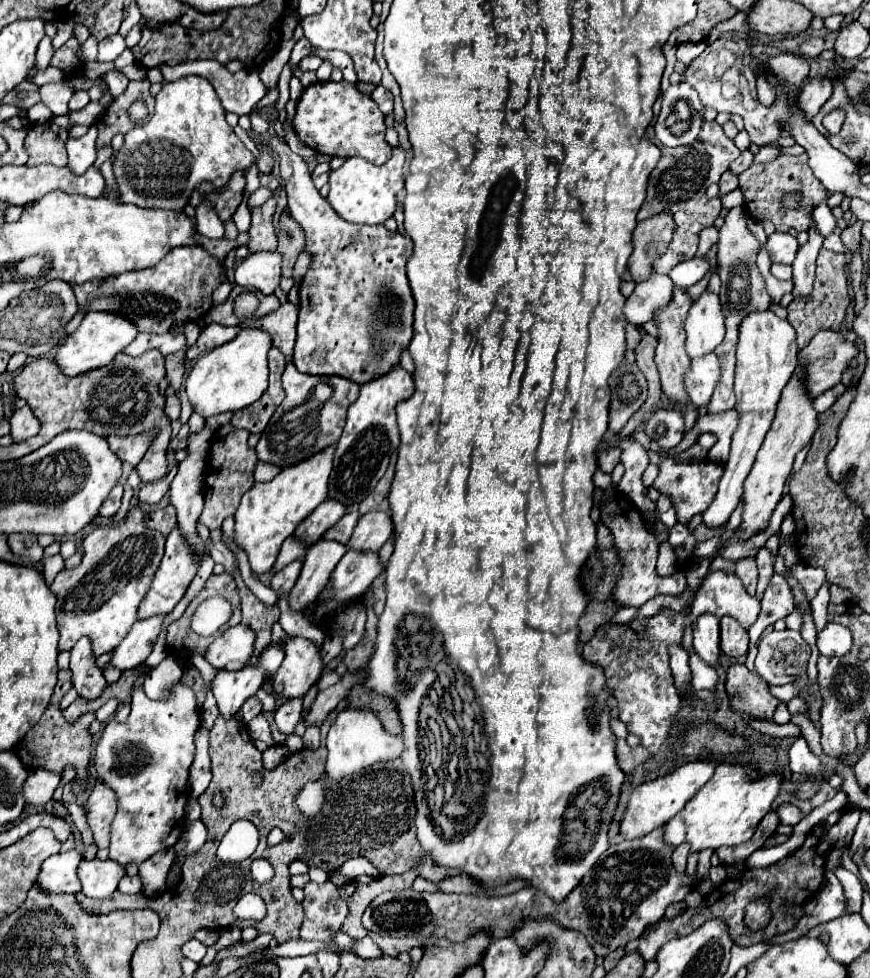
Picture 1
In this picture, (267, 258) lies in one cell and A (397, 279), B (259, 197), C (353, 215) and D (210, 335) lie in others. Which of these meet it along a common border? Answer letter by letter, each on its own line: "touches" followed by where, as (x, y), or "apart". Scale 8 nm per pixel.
A: apart
B: apart
C: apart
D: apart

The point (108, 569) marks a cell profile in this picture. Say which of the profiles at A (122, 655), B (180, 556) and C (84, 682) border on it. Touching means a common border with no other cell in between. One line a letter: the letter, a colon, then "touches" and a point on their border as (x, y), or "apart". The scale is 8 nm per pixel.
A: touches (123, 637)
B: touches (152, 578)
C: touches (90, 645)

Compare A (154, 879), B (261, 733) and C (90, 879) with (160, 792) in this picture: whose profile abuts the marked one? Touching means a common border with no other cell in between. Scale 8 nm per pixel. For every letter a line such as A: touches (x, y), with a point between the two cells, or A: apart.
A: touches (155, 853)
B: apart
C: touches (116, 862)

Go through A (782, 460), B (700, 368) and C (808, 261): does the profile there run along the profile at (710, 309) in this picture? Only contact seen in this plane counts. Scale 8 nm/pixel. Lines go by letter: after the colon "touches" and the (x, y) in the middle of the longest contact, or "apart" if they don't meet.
A: apart
B: touches (702, 355)
C: apart

